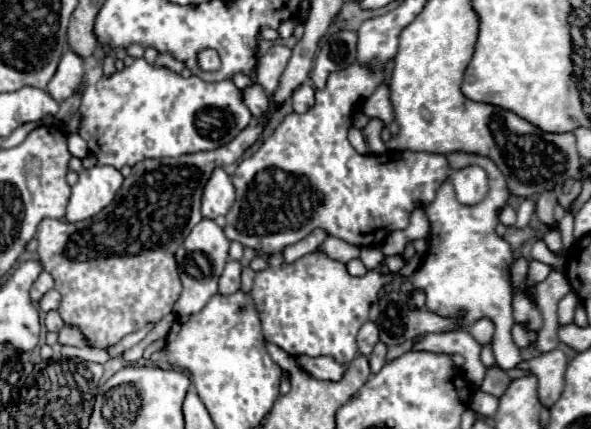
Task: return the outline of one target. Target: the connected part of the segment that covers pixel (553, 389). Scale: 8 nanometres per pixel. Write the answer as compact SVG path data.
M553 349L549 353L543 353L535 359L523 361L523 369L531 371L539 379L539 401L543 407L551 407L565 385L565 369L567 369L567 357L561 349Z

